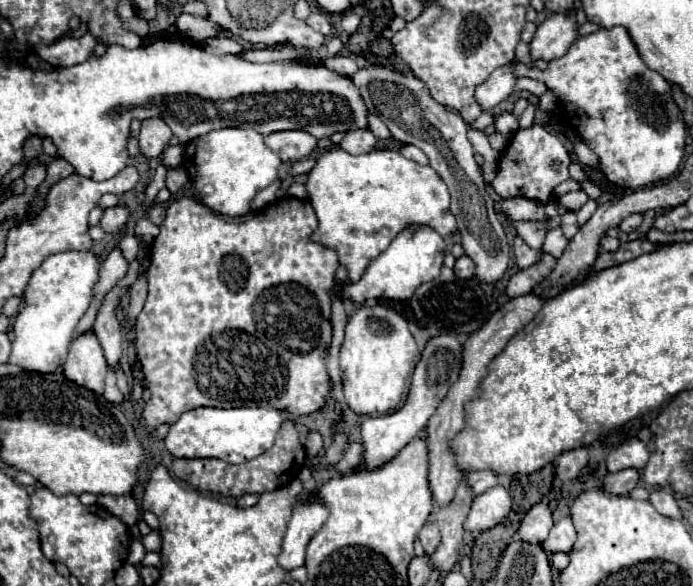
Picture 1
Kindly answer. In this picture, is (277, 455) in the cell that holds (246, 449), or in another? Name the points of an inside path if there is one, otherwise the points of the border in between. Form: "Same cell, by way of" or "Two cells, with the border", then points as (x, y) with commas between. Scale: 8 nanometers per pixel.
Two cells, with the border (174, 458), (217, 458), (227, 461), (227, 463), (242, 465), (273, 447), (275, 437), (286, 417)

